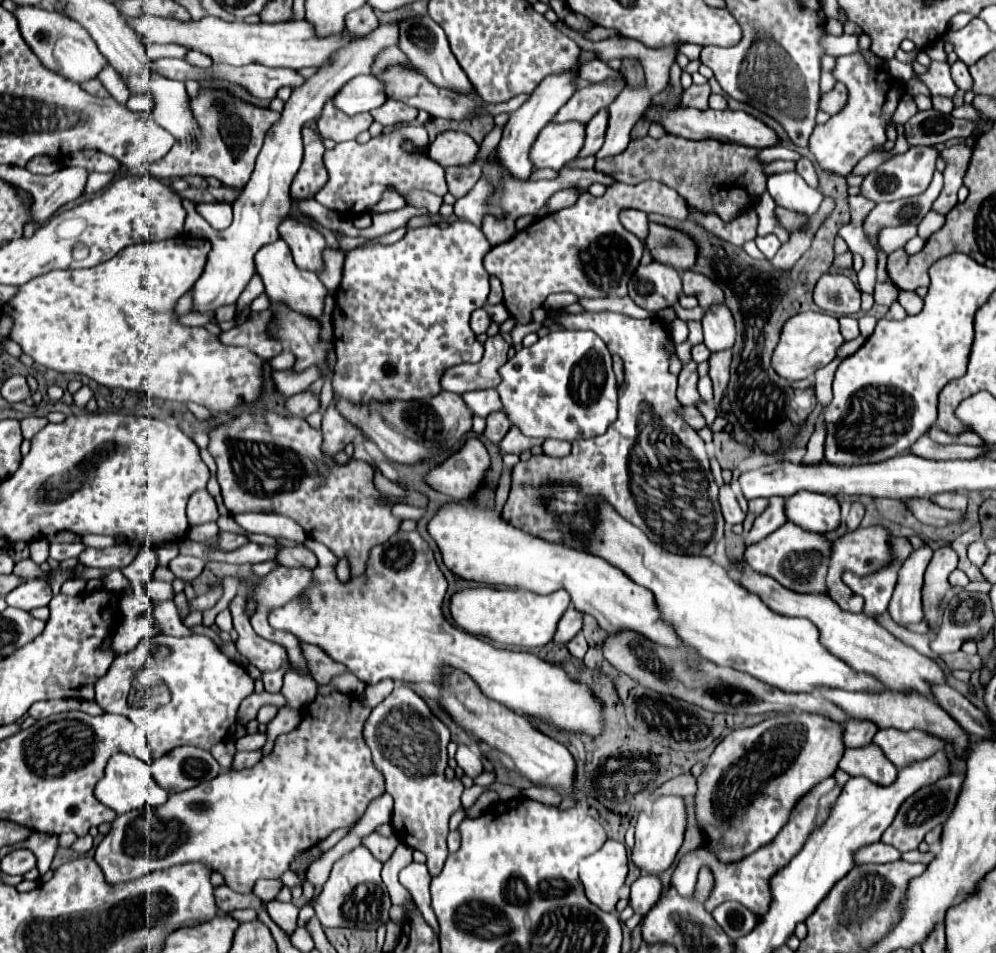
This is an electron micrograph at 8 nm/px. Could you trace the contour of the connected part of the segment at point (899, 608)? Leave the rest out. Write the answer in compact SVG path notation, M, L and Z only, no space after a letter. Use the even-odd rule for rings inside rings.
M929 543L913 549L897 575L897 585L889 601L889 613L899 625L921 621L921 587L931 557L933 549L929 547Z

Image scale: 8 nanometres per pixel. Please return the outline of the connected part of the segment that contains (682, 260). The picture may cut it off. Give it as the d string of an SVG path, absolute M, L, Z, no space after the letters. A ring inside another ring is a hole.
M649 223L649 235L643 245L651 253L653 261L671 265L679 269L679 273L693 269L693 263L697 261L697 243L693 243L693 239L683 231L667 225Z

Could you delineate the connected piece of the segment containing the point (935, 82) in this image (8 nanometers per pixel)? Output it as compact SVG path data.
M933 61L927 69L927 73L921 75L921 81L929 87L931 95L943 95L943 97L953 97L957 91L957 85L953 83L949 75L949 63L937 63Z

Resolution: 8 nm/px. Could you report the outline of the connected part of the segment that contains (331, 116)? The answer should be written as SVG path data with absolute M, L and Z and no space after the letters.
M327 101L327 105L321 111L319 117L319 133L323 139L333 139L337 143L355 139L361 131L367 131L373 123L373 117L369 113L359 115L345 115L333 107L333 101Z

